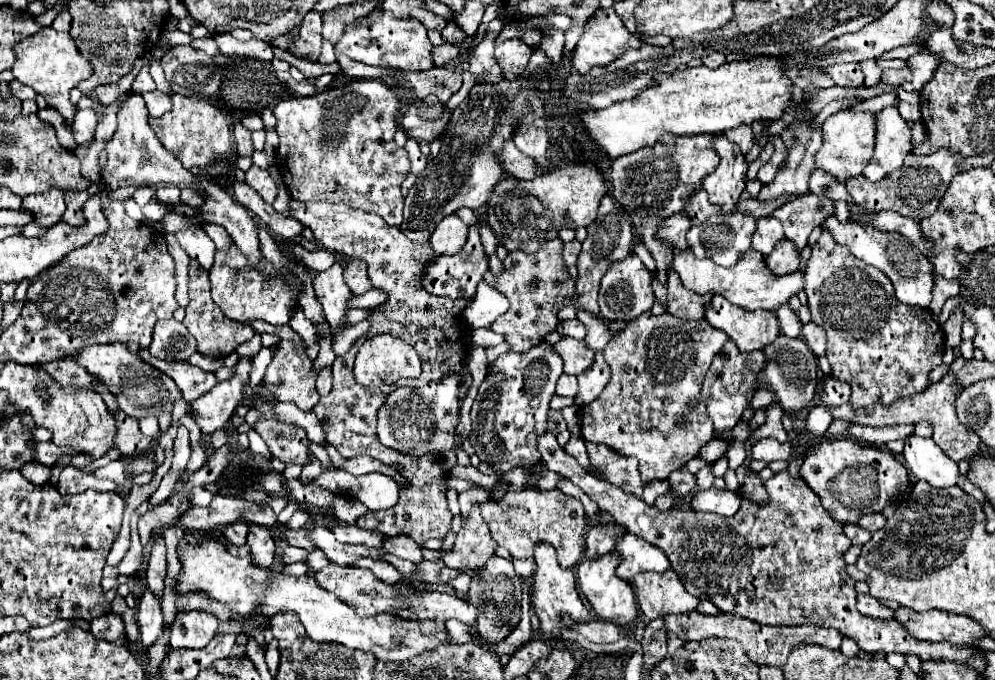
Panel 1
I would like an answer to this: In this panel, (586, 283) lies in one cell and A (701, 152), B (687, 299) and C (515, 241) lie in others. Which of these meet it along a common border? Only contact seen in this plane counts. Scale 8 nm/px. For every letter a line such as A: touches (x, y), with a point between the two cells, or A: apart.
A: touches (625, 212)
B: apart
C: touches (597, 210)

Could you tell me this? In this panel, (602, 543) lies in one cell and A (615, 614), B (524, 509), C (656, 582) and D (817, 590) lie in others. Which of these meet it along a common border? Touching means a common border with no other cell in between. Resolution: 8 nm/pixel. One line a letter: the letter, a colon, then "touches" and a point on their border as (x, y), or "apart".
A: touches (599, 555)
B: touches (585, 540)
C: apart
D: touches (624, 525)

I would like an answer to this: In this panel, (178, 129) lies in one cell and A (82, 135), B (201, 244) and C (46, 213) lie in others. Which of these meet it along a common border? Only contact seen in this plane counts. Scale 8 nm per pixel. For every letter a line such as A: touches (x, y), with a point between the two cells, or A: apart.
A: apart
B: apart
C: apart

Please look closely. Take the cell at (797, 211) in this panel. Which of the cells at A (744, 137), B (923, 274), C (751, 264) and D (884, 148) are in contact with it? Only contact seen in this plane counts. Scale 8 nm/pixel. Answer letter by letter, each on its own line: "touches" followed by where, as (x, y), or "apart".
A: apart
B: touches (826, 217)
C: apart
D: apart

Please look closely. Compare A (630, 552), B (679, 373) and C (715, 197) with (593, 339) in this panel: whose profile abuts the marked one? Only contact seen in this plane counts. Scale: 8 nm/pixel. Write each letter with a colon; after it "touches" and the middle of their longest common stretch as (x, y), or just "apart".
A: apart
B: touches (607, 343)
C: apart

